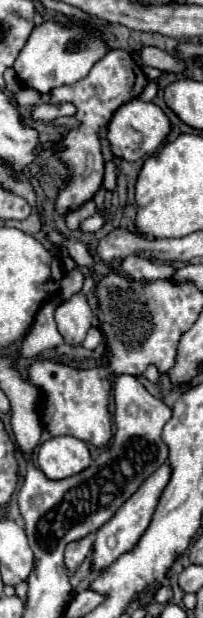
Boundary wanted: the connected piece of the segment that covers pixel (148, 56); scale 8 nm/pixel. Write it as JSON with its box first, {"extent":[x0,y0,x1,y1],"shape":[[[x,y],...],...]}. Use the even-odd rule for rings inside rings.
{"extent":[140,46,182,72],"shape":[[[142,46],[140,48],[140,60],[144,66],[150,68],[158,68],[158,70],[174,70],[174,72],[182,72],[182,62],[174,60],[168,52],[156,48],[156,46]]]}

